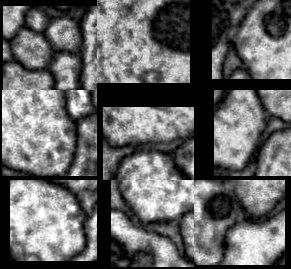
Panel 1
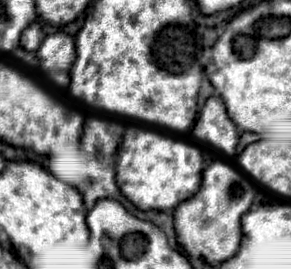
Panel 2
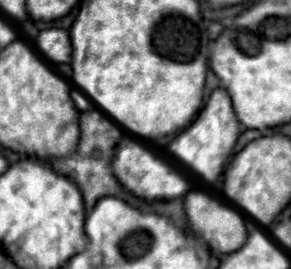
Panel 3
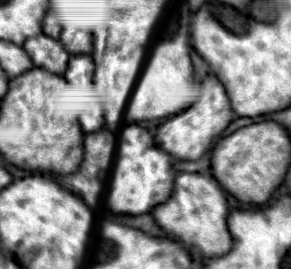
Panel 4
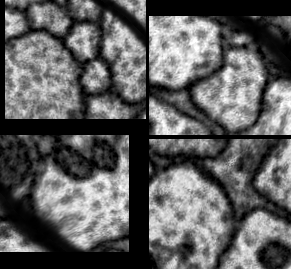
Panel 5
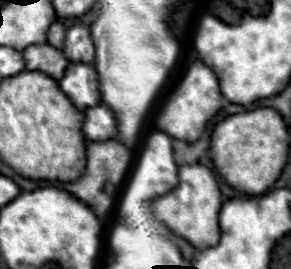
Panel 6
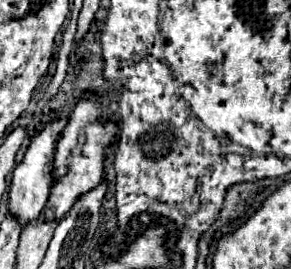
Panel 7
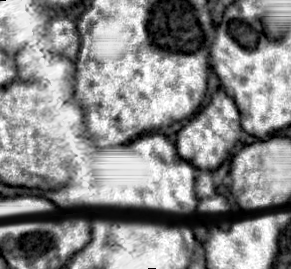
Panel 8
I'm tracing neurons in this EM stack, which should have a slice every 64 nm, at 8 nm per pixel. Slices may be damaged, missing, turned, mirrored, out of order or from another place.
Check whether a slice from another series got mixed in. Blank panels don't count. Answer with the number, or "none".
7

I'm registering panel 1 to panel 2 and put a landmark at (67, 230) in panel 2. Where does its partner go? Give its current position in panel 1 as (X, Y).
(64, 235)

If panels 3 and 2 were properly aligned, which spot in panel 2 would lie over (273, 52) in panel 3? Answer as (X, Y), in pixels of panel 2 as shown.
(268, 53)

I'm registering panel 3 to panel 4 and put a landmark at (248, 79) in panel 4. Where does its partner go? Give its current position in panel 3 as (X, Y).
(255, 92)

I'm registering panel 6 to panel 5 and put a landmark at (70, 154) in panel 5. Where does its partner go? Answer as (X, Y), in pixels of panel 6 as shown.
(221, 2)

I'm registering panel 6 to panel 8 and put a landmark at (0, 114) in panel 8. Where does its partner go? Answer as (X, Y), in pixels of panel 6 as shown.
(5, 100)

